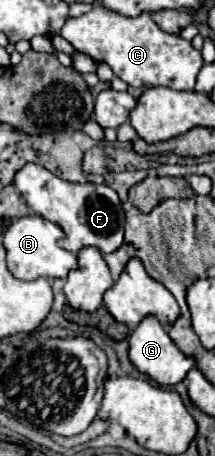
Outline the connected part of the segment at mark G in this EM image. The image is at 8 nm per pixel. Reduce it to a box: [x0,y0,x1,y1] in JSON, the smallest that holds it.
[130,317,194,385]

